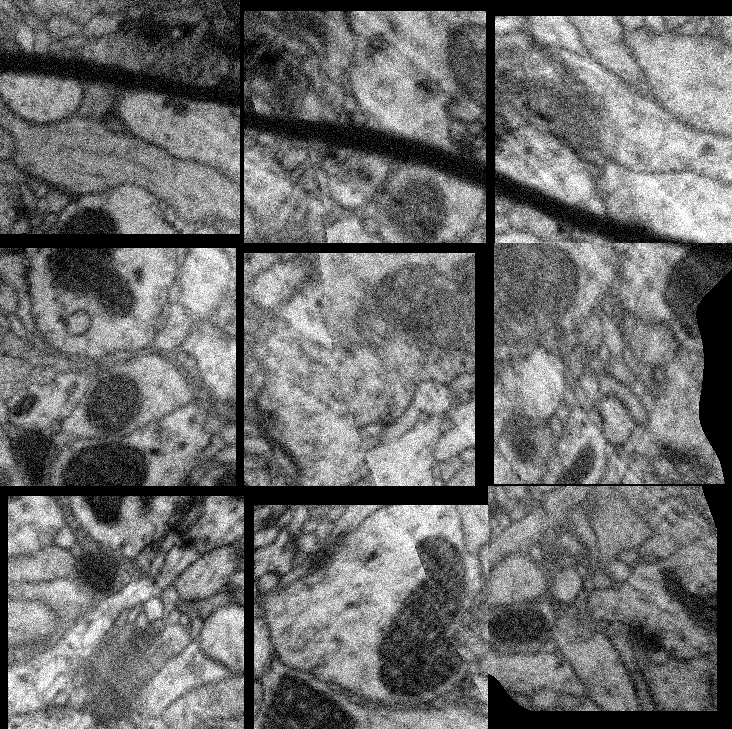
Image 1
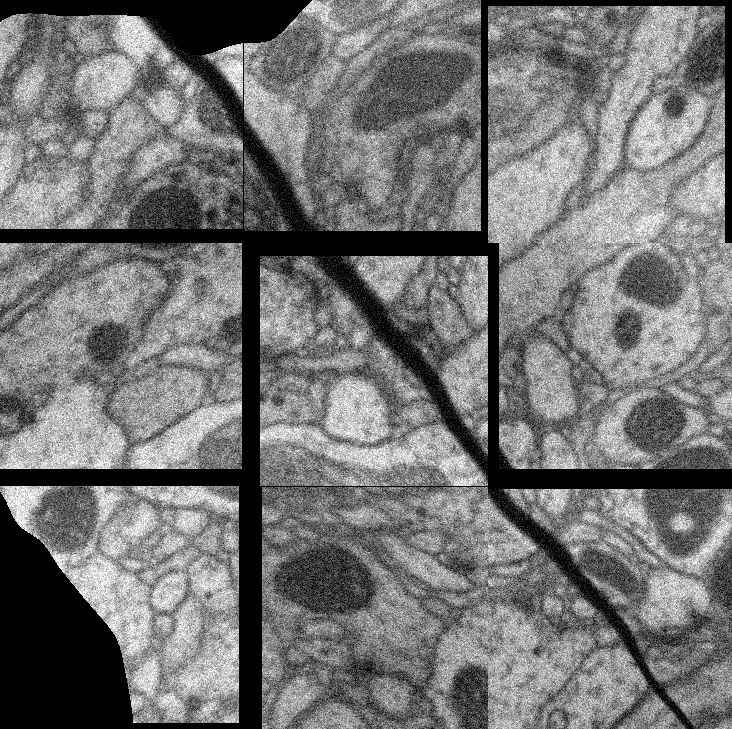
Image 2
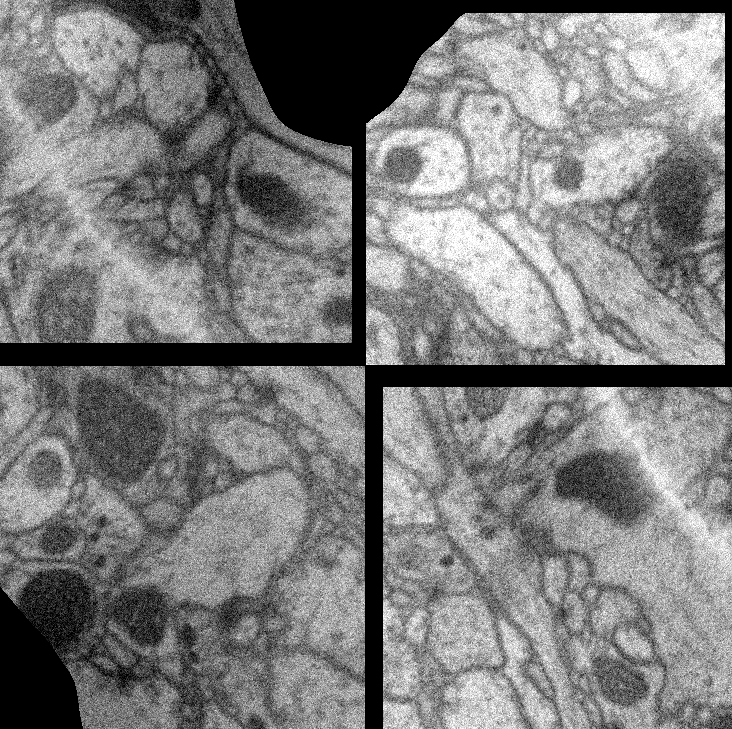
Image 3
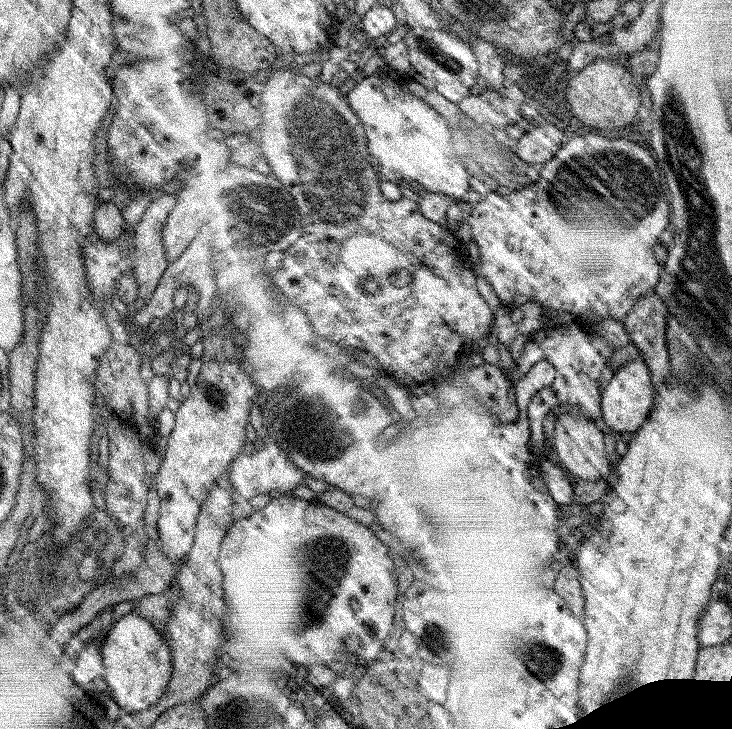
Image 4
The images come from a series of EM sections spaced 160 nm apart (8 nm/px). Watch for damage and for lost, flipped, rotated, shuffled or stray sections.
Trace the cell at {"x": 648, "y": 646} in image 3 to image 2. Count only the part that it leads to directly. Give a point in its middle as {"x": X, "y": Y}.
{"x": 169, "y": 594}

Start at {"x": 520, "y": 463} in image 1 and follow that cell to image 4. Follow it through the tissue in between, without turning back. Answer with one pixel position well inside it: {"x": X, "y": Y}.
{"x": 508, "y": 169}

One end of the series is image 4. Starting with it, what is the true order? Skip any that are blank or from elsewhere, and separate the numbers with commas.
4, 1, 2, 3

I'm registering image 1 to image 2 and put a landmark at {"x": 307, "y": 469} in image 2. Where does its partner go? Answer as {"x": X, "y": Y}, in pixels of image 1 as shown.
{"x": 502, "y": 274}

